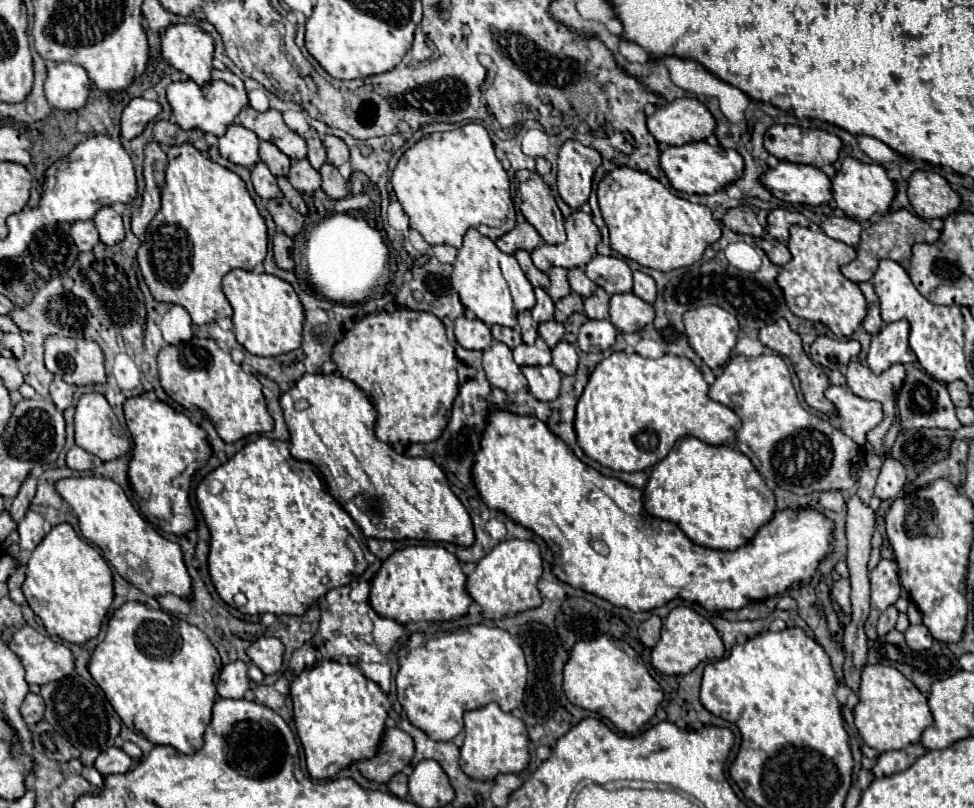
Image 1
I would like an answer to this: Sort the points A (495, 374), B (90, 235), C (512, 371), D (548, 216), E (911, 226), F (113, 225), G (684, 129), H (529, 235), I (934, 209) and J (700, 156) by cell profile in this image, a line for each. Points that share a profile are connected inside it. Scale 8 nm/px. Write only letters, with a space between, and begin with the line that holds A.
A C
B
D
E
F
G
H
I
J

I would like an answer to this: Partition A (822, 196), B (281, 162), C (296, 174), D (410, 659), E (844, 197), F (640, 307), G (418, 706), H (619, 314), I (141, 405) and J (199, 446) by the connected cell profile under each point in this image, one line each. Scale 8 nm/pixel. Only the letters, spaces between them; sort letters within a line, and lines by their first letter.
A
B
C
D G
E
F H
I J

